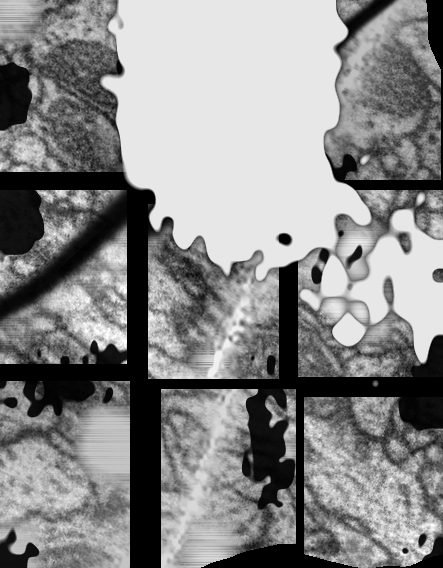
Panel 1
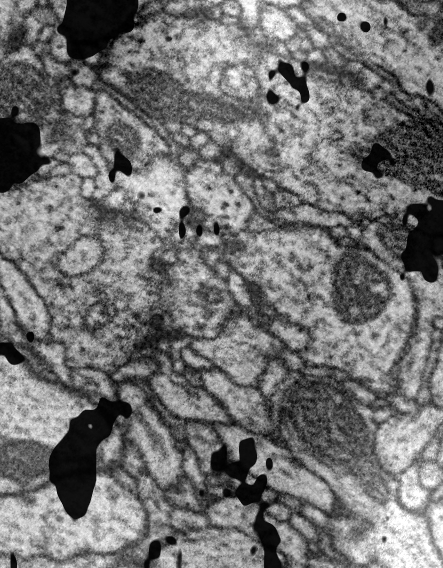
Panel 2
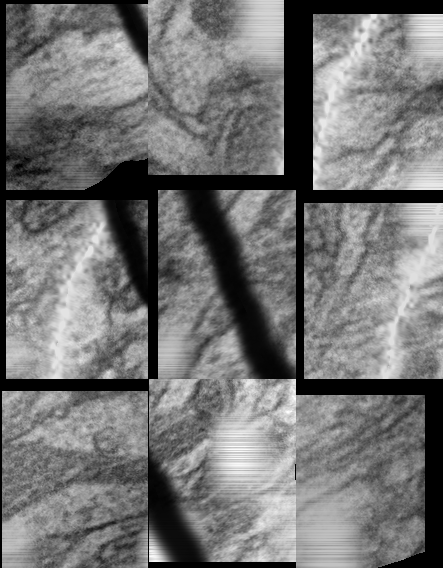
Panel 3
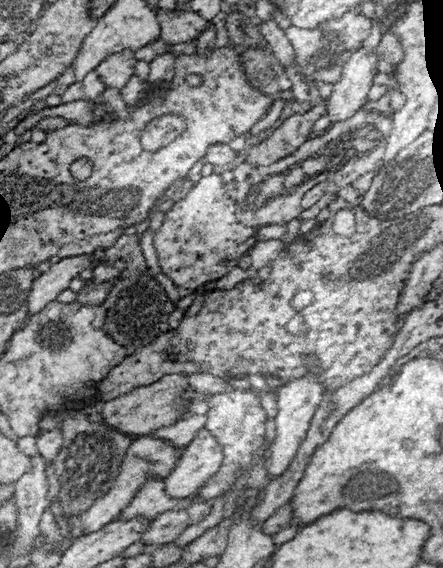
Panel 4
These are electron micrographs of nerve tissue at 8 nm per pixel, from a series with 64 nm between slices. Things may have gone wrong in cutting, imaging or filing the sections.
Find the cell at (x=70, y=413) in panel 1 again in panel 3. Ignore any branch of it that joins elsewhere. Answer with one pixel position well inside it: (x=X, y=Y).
(x=15, y=37)

